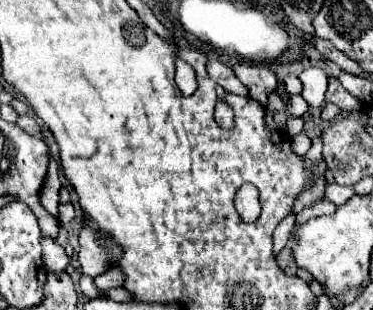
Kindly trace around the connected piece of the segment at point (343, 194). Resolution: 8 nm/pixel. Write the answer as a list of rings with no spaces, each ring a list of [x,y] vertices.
[[[333,183],[333,185],[327,185],[327,187],[325,187],[325,195],[327,195],[327,199],[333,201],[335,205],[341,205],[341,203],[345,203],[349,197],[355,195],[355,189],[353,189],[353,187],[339,187],[337,183]]]

